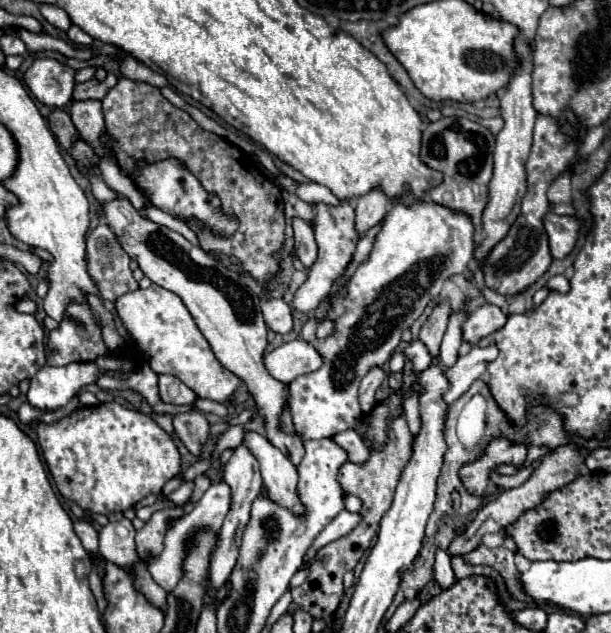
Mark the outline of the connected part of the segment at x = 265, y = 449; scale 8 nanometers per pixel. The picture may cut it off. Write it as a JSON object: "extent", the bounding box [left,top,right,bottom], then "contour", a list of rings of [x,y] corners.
{"extent":[242,430,304,514],"contour":[[[244,430],[242,444],[260,462],[260,472],[270,498],[280,506],[296,514],[302,514],[304,506],[300,504],[296,494],[296,482],[298,482],[296,466],[276,446],[272,446],[270,440],[266,440],[266,436],[254,430]]]}

